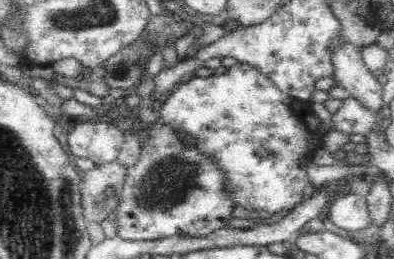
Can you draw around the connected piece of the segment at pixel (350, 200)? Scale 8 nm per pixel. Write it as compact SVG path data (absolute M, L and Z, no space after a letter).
M351 192L330 202L326 215L334 226L344 231L362 229L368 223L365 198Z

